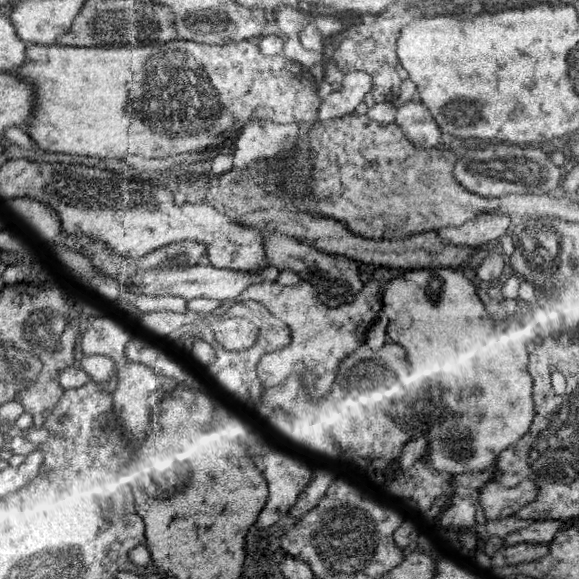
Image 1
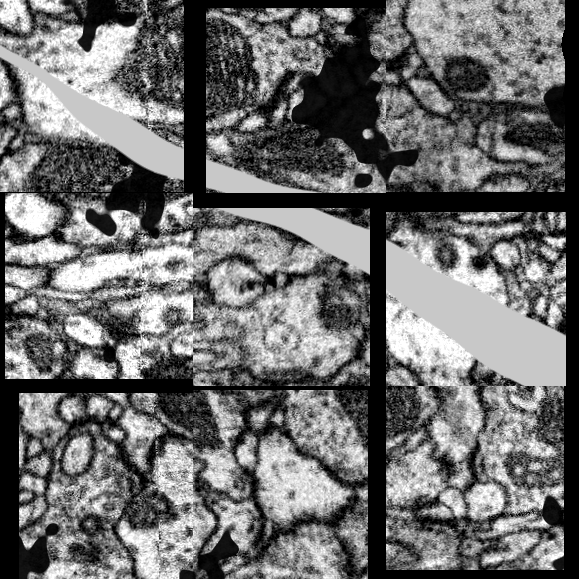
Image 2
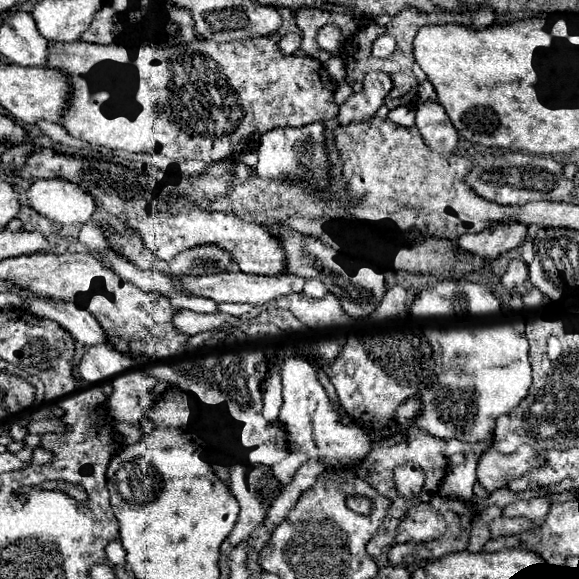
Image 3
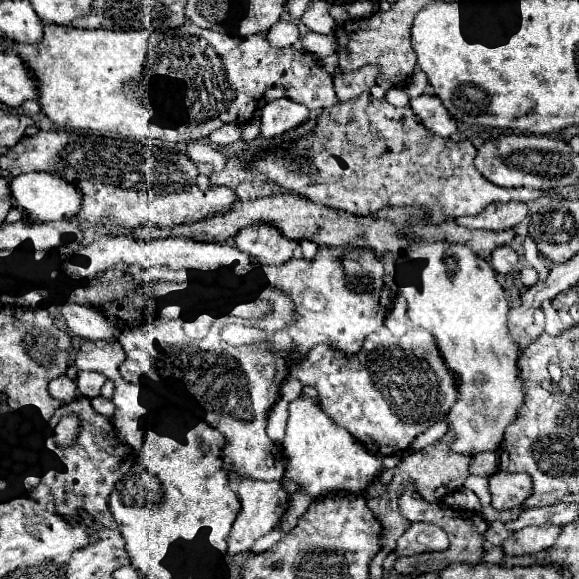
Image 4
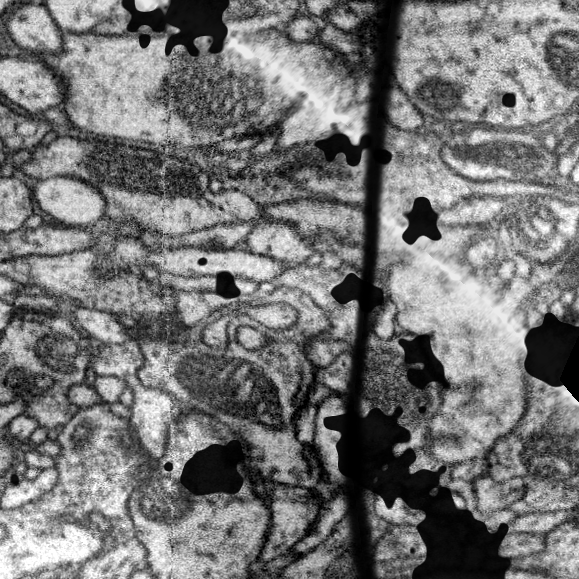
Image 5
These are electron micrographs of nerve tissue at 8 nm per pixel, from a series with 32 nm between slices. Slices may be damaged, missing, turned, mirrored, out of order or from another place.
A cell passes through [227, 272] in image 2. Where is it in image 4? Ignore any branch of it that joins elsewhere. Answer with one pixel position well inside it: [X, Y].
[266, 244]

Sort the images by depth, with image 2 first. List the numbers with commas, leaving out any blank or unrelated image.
2, 4, 5, 1, 3

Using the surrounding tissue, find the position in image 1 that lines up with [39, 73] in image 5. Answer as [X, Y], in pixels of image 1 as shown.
[0, 87]

